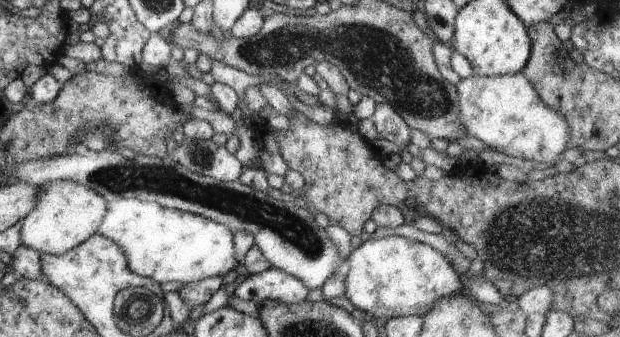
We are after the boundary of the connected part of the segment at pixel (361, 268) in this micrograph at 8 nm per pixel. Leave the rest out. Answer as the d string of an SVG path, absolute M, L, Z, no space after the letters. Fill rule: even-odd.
M371 237L347 258L345 296L355 308L387 321L401 316L424 316L439 299L461 293L460 275L438 250L405 237Z

